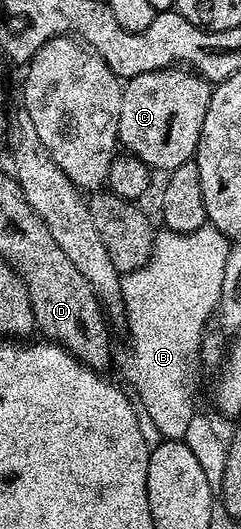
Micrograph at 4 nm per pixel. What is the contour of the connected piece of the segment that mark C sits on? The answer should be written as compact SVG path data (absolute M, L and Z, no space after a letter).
M182 67L138 74L122 87L118 141L151 170L167 173L195 156L213 88L203 76Z

